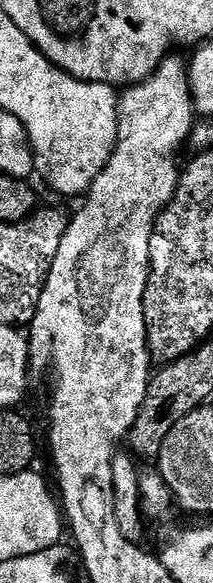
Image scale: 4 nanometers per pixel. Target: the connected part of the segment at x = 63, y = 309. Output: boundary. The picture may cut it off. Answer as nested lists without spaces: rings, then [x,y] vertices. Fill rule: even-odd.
[[[167,57],[163,59],[162,64],[155,71],[149,75],[149,77],[142,83],[133,84],[121,92],[120,98],[118,100],[118,145],[114,148],[112,157],[106,163],[106,167],[97,177],[94,178],[94,184],[90,186],[89,191],[86,192],[84,196],[84,202],[82,208],[75,213],[74,219],[72,218],[66,224],[66,232],[64,237],[60,241],[60,249],[56,253],[56,257],[52,261],[50,266],[50,272],[46,278],[46,284],[44,285],[44,293],[40,293],[40,305],[36,309],[36,317],[33,321],[28,324],[28,342],[30,344],[30,365],[35,372],[42,371],[46,366],[51,363],[54,366],[54,392],[50,395],[50,459],[54,462],[54,471],[58,475],[58,485],[63,493],[62,496],[62,505],[110,505],[110,509],[115,509],[115,491],[114,491],[114,482],[112,481],[112,461],[116,454],[116,448],[118,442],[125,440],[127,436],[133,432],[134,425],[138,421],[138,412],[143,410],[146,406],[146,401],[150,393],[150,388],[152,386],[152,370],[150,371],[150,366],[152,366],[152,360],[150,358],[150,347],[146,344],[146,286],[150,280],[152,274],[152,244],[156,239],[156,224],[158,222],[159,215],[162,214],[162,208],[167,207],[171,199],[174,197],[174,190],[178,187],[178,180],[180,178],[180,166],[178,167],[178,150],[181,149],[182,145],[189,140],[191,131],[194,128],[196,122],[196,112],[194,110],[194,100],[190,98],[190,80],[188,78],[188,67],[185,62],[182,63],[175,57]]]

